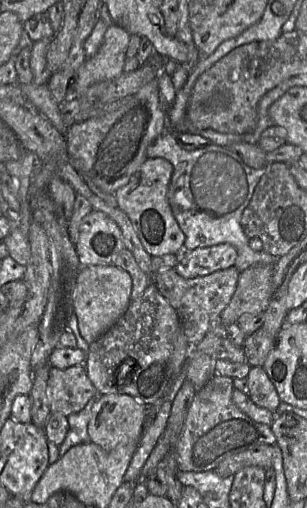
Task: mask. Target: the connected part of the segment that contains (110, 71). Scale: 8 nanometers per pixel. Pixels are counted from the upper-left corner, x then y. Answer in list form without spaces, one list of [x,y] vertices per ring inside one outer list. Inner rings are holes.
[[[115,23],[108,26],[97,53],[86,58],[78,69],[72,96],[80,97],[90,85],[115,79],[123,73],[130,35]]]

